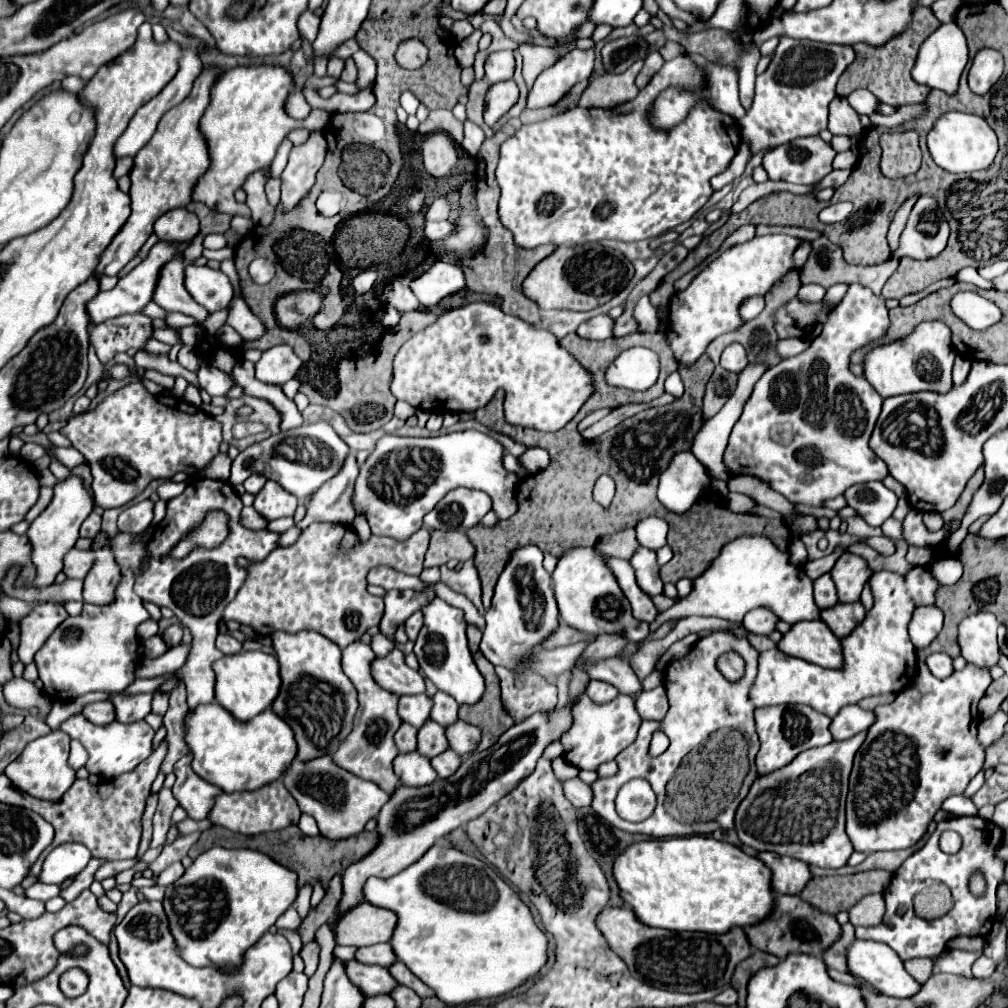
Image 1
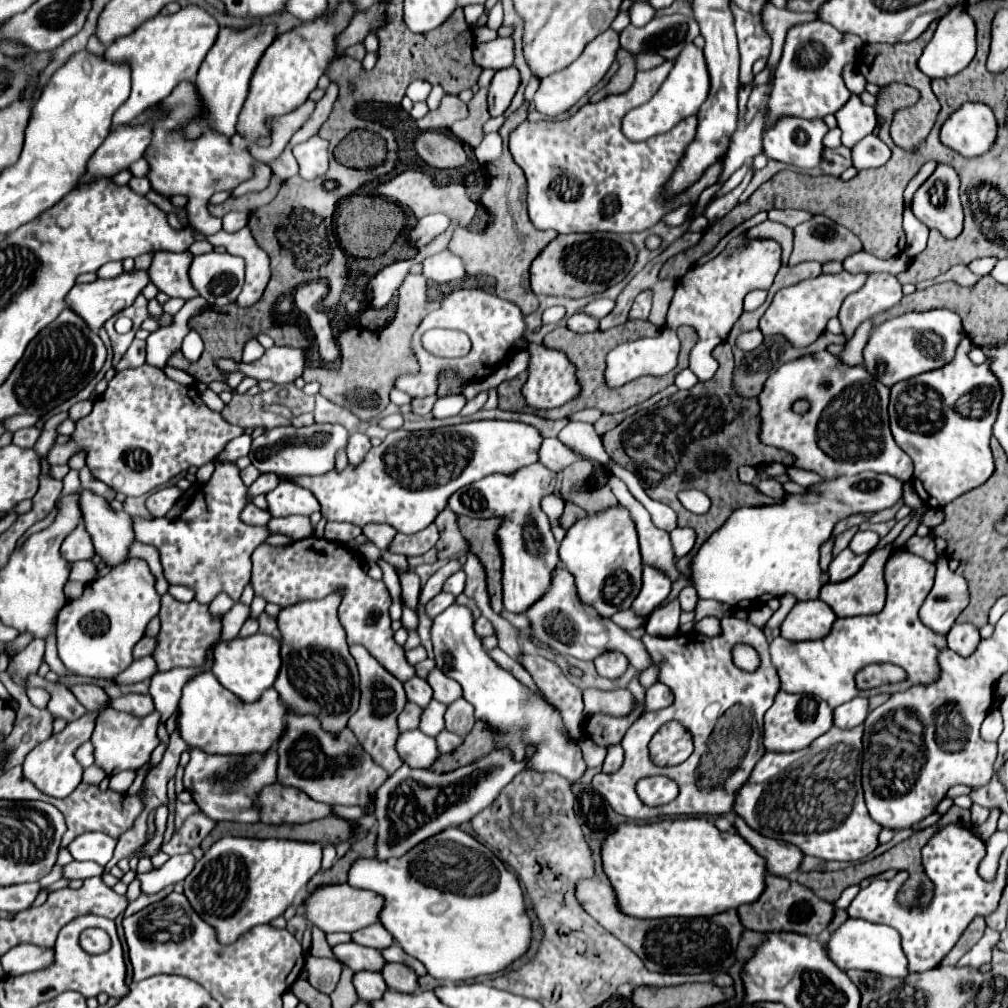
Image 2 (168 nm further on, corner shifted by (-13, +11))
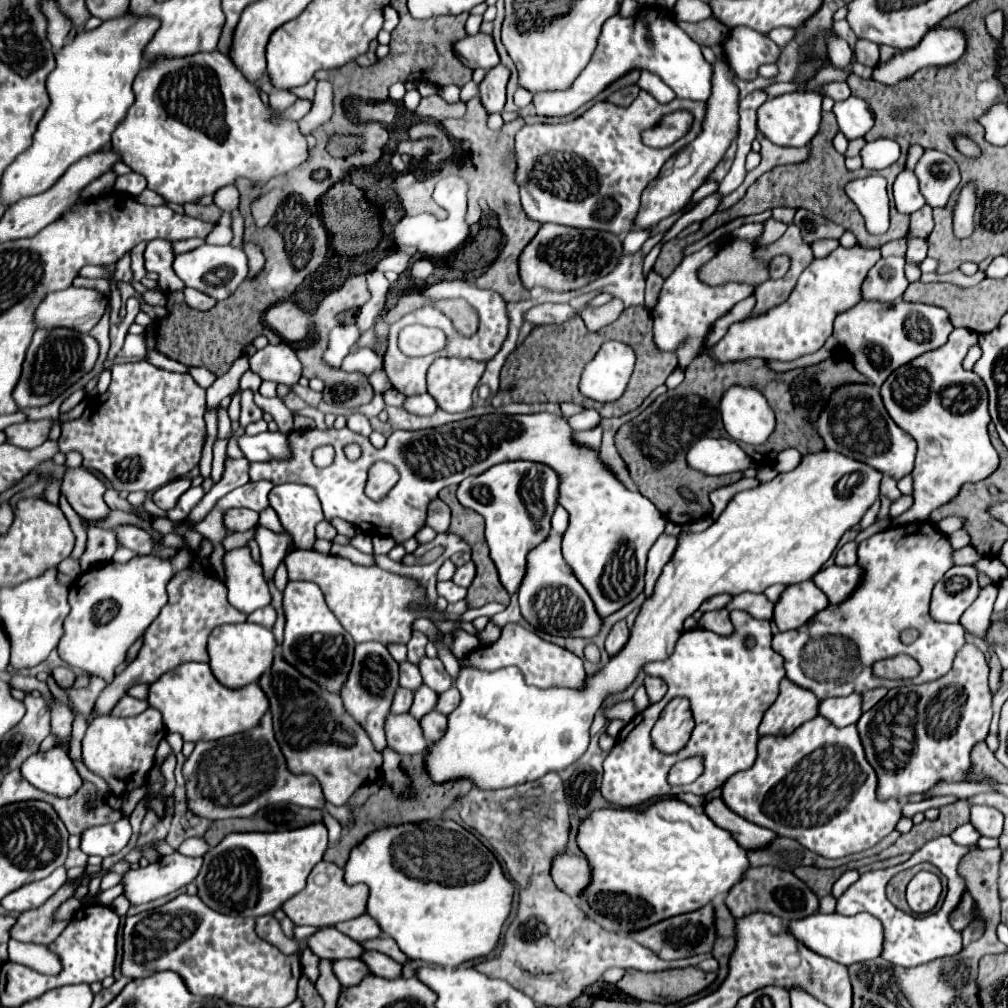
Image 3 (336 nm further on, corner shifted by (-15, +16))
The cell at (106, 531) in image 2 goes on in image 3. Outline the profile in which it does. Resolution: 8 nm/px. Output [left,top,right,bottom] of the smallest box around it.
[61,466,109,520]

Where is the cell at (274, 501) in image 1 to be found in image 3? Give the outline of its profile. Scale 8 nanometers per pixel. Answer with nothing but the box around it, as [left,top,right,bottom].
[269,484,323,550]

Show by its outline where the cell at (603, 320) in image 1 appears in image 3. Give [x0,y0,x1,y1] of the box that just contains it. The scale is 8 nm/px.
[523,304,577,324]

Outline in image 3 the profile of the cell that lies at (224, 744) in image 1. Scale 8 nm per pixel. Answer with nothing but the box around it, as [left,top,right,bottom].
[147,662,267,742]

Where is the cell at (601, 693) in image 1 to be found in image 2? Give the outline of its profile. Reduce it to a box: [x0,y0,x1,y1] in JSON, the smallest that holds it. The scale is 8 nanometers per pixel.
[595,653,627,679]

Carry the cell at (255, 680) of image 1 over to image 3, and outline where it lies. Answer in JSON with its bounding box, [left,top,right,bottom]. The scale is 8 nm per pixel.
[207,622,275,688]

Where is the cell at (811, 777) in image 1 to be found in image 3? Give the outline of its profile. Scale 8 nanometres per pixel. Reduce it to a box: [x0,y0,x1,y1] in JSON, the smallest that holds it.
[721,716,901,858]

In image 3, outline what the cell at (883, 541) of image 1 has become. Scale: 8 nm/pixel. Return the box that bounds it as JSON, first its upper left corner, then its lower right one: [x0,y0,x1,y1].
[955,546,983,564]

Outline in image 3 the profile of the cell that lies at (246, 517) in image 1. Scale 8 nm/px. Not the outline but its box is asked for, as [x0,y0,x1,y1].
[223,508,259,532]

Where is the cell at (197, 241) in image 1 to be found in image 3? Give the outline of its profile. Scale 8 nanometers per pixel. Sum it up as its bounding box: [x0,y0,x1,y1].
[111,50,309,202]

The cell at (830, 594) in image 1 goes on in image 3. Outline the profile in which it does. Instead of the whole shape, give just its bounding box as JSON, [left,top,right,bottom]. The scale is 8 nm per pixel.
[835,542,857,566]

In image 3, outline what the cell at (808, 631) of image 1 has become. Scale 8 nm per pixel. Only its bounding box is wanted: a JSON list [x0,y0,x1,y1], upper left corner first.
[773,580,827,630]

